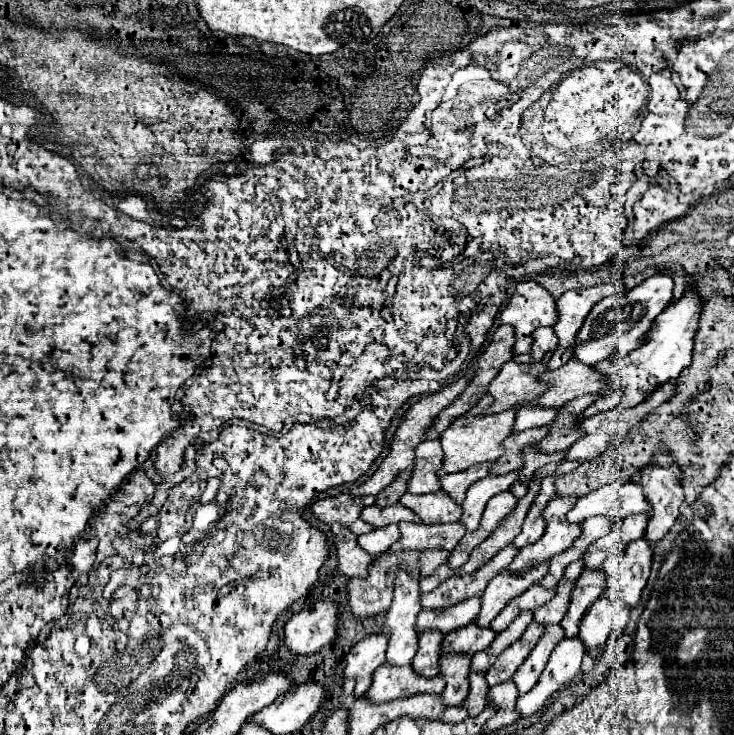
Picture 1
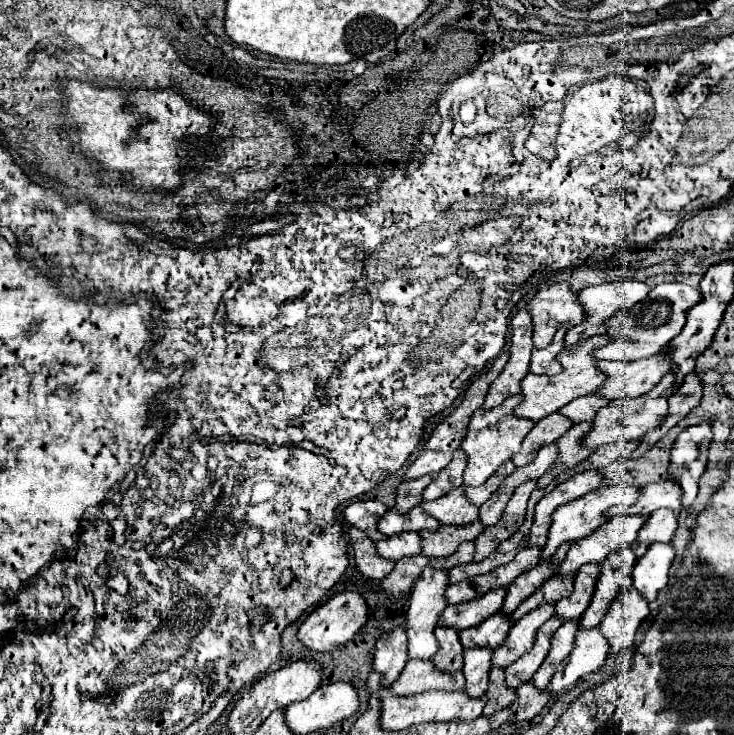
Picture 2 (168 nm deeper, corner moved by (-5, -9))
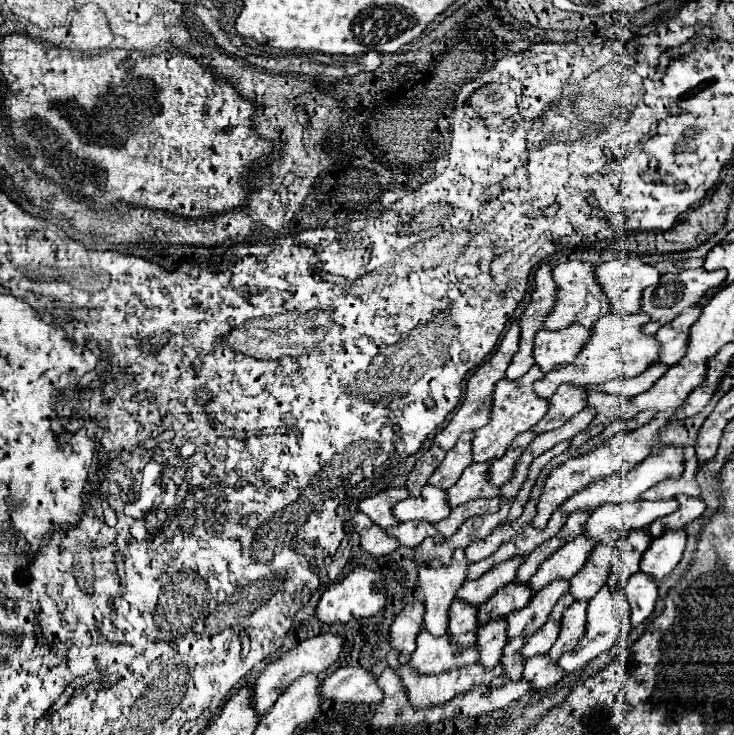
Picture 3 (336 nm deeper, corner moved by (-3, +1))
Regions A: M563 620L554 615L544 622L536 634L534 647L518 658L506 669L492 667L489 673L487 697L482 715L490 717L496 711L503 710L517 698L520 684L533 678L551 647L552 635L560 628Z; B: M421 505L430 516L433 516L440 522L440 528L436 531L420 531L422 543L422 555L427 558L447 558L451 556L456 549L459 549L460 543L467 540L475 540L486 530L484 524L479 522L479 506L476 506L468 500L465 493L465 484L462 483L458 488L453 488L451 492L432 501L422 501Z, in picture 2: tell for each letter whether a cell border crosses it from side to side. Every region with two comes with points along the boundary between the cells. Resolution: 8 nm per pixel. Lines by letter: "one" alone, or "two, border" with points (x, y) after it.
A: two, border (505, 669), (504, 682), (509, 687), (516, 689)
B: two, border (478, 520), (462, 524), (441, 525)

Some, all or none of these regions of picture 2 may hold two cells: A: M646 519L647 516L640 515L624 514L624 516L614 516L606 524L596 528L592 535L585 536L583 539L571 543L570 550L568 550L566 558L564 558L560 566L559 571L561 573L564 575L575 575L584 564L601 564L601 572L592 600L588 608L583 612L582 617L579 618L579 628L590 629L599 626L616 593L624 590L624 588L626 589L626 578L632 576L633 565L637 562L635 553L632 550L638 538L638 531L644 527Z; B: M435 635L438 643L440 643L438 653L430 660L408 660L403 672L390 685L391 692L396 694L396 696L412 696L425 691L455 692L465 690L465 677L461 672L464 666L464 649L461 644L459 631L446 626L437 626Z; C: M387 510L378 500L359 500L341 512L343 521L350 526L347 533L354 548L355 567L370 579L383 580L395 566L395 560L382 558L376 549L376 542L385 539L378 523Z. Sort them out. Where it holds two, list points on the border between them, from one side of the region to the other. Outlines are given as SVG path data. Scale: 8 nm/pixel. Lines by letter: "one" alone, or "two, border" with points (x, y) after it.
A: two, border (633, 545), (627, 544), (616, 548), (601, 563)
B: two, border (433, 659), (433, 663), (442, 671), (460, 671)
C: two, border (350, 526), (359, 527), (375, 543)

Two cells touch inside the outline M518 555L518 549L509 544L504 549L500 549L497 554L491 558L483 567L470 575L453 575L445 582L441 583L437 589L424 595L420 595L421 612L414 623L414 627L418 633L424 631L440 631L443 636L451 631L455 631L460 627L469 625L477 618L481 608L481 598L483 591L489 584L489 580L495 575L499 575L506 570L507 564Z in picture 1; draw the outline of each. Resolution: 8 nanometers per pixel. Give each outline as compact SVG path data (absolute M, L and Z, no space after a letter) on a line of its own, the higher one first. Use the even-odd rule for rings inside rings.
M509 544L500 549L483 567L470 575L453 575L441 583L437 589L420 595L421 610L443 610L455 606L472 597L482 595L489 580L506 570L507 564L518 555L518 549Z
M477 596L443 610L422 610L414 623L414 627L418 633L440 631L445 636L451 631L474 622L480 608L481 598Z

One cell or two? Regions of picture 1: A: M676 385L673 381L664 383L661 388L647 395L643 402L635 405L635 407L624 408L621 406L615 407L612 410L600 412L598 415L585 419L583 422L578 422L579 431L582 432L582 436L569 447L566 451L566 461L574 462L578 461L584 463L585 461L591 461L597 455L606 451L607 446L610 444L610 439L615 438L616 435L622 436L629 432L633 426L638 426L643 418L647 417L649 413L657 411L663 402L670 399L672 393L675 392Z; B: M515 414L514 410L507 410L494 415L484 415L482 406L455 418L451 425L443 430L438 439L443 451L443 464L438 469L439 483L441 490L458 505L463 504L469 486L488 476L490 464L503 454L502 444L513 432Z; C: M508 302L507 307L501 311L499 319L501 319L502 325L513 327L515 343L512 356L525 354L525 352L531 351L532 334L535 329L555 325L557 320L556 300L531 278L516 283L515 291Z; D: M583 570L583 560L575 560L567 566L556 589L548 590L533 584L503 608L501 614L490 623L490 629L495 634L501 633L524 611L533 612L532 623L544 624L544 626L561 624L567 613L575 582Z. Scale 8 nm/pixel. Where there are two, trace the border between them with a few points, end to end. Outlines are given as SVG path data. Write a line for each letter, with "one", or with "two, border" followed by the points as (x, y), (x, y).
A: one
B: two, border (490, 463), (479, 462), (465, 469), (439, 477)
C: one
D: two, border (555, 589), (554, 595), (533, 612)

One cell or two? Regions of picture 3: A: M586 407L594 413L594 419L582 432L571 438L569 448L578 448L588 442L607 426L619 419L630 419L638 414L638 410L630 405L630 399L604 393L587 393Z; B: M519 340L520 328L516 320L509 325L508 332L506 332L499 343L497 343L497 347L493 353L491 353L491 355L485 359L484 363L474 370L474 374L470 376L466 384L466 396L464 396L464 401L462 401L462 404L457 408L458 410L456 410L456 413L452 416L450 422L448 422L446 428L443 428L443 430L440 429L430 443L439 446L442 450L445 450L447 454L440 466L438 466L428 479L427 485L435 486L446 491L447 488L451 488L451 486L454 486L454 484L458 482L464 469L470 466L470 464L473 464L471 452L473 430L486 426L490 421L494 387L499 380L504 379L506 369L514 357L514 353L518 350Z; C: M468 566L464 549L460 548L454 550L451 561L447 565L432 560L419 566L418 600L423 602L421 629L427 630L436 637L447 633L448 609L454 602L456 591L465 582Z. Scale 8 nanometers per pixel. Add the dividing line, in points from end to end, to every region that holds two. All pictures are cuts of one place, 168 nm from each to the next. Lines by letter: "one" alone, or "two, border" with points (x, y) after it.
A: one
B: two, border (472, 433), (470, 431), (463, 432), (447, 453)
C: one

